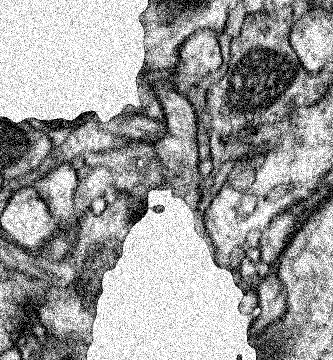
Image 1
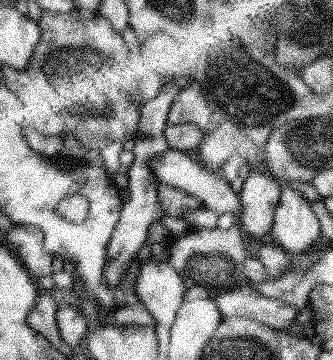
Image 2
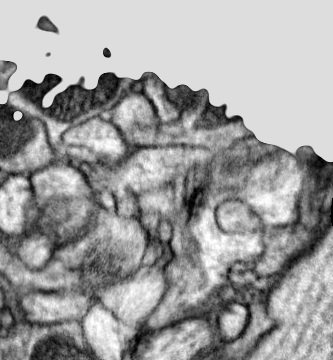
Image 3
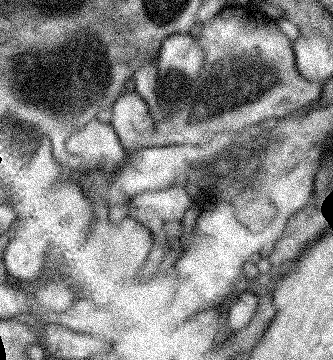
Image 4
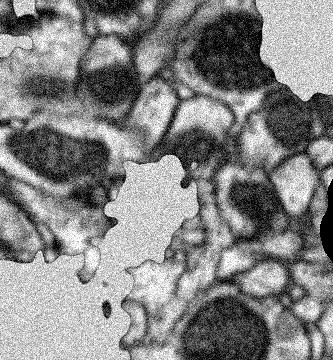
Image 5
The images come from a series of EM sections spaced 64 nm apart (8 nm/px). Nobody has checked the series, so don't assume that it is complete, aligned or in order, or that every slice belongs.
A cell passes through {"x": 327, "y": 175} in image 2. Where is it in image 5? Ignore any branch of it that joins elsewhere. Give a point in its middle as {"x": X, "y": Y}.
{"x": 323, "y": 151}

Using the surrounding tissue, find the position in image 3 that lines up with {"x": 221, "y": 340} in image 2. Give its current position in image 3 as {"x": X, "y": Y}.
{"x": 79, "y": 353}

